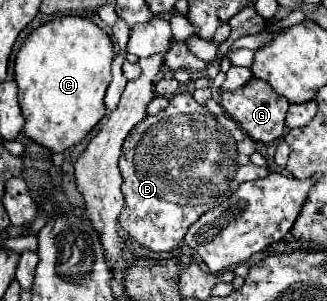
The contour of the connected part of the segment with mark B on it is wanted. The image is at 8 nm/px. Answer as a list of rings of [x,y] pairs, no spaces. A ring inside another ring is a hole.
[[[190,93],[174,95],[166,109],[156,115],[146,115],[124,141],[120,157],[120,171],[124,177],[124,209],[118,219],[122,229],[152,251],[168,251],[180,245],[188,227],[206,211],[220,205],[222,199],[230,197],[244,181],[264,179],[268,175],[266,167],[258,167],[250,161],[252,153],[254,141],[238,129],[234,119],[226,115],[212,115],[204,105],[196,103]]]

